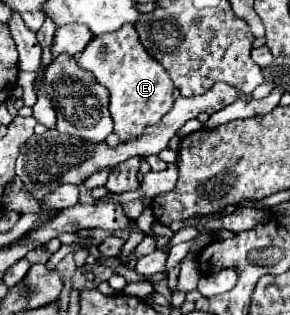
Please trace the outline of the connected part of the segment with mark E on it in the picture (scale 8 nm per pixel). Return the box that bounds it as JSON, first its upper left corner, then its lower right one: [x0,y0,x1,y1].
[79,24,175,142]

